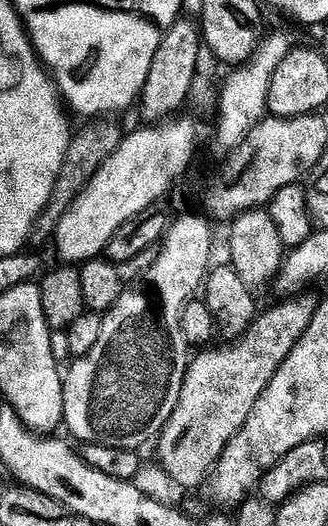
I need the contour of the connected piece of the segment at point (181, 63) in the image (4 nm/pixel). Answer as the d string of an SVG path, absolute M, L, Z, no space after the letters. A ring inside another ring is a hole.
M175 21L162 36L156 56L152 56L152 66L148 68L148 78L140 95L143 123L158 124L169 119L191 97L198 70L198 57L204 54L204 39L199 27L190 22Z

